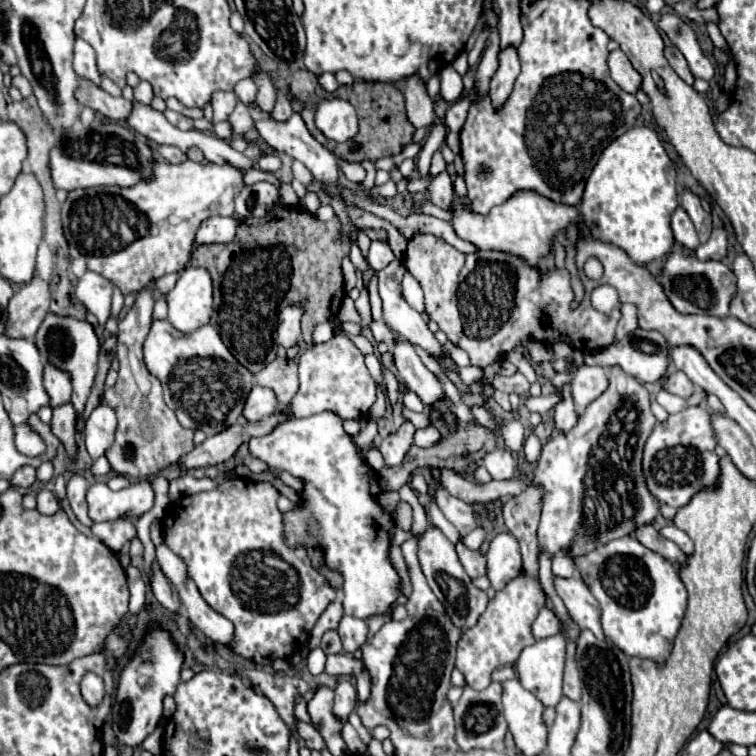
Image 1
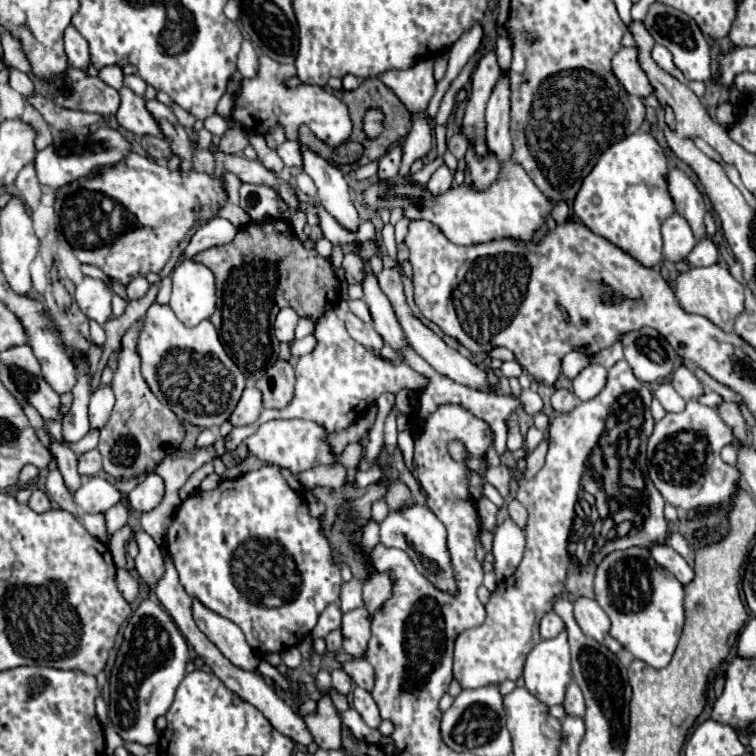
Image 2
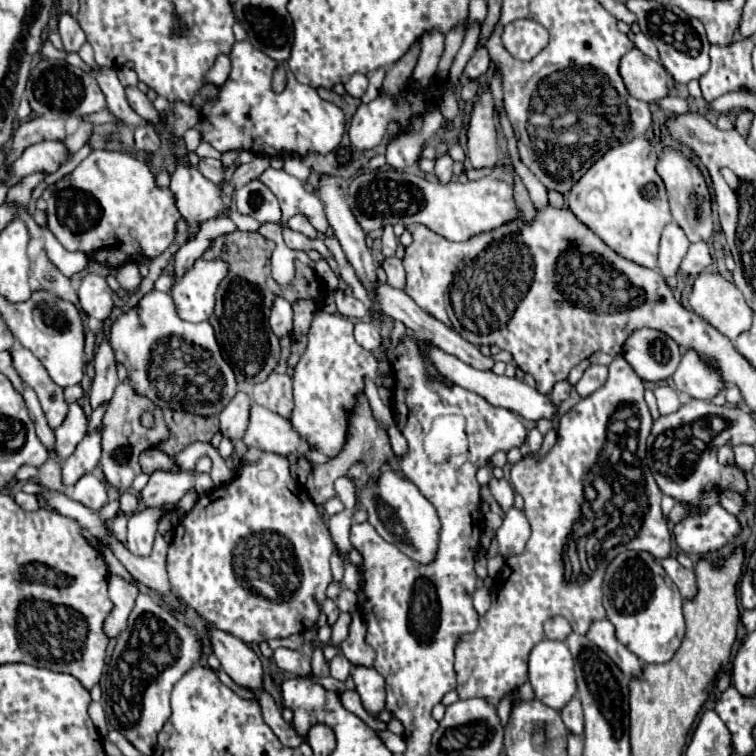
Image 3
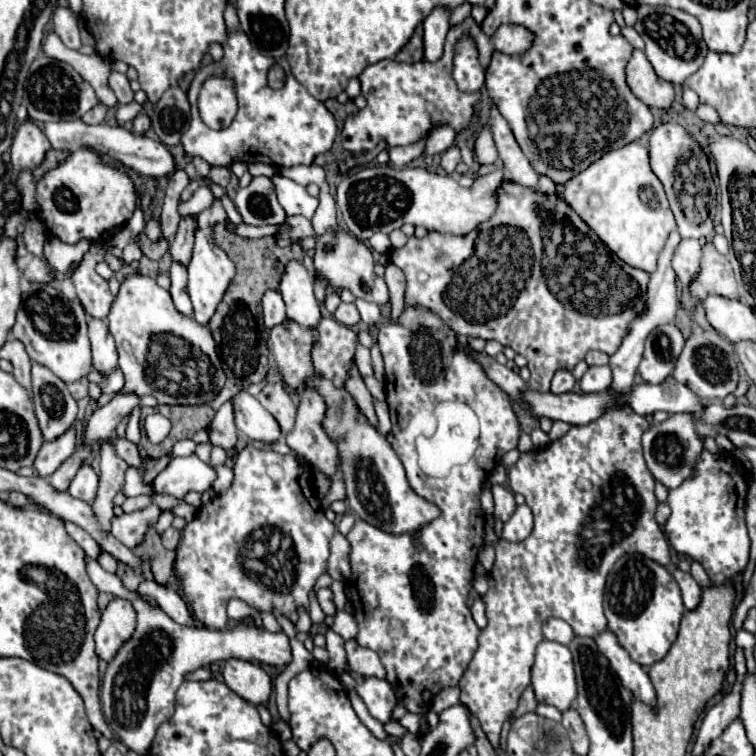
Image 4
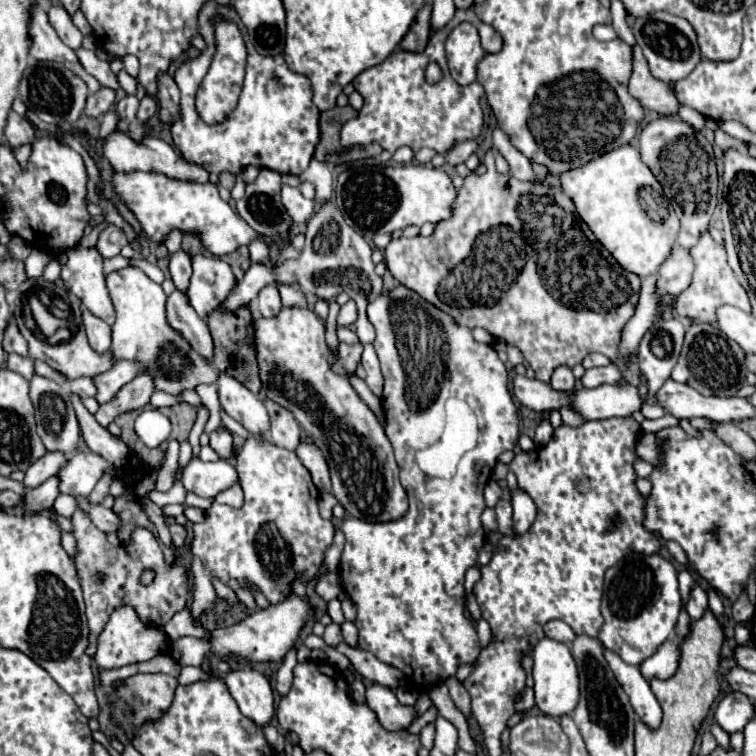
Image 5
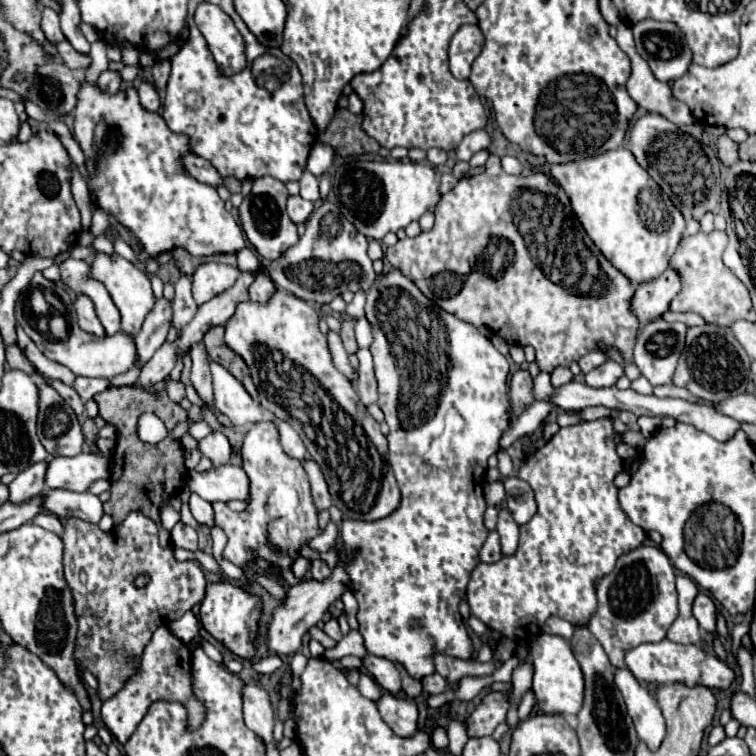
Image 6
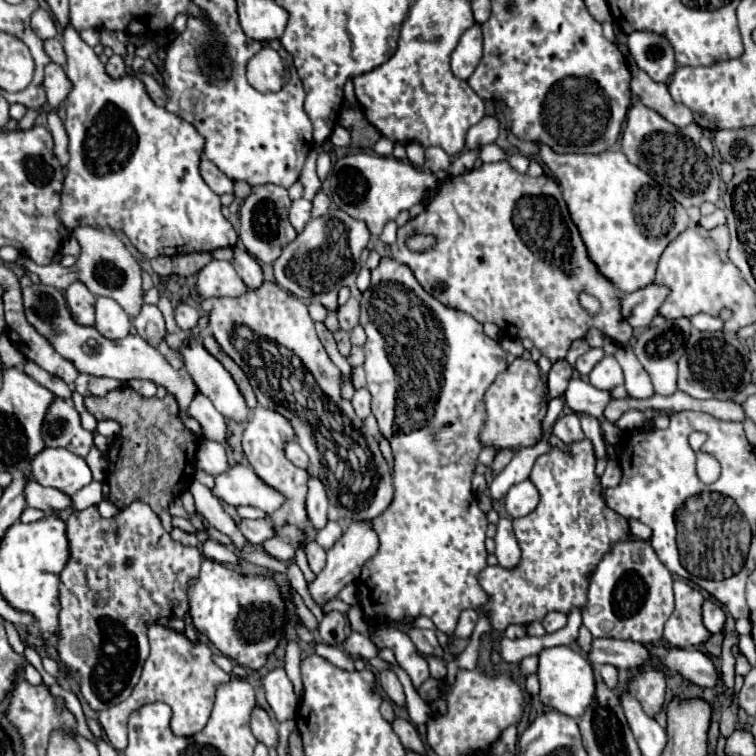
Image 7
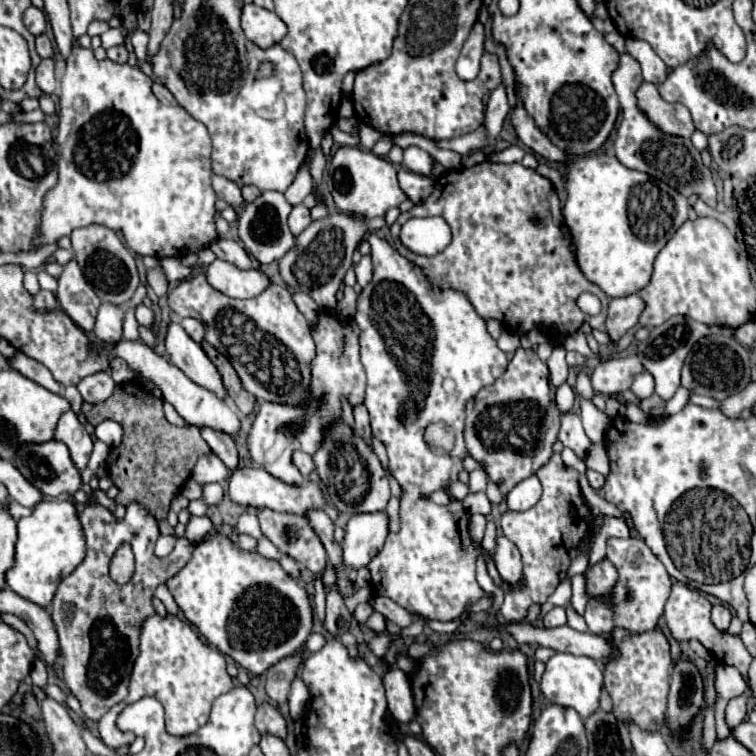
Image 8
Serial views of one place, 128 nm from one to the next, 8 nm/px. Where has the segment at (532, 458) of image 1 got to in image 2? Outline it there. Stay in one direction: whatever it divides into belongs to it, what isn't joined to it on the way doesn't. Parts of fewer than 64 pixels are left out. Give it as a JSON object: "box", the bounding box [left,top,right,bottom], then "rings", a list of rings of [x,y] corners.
{"box":[526,426,544,452],"rings":[[[532,426],[532,428],[528,430],[528,434],[526,434],[526,450],[528,450],[528,452],[532,452],[532,450],[540,444],[540,440],[542,440],[542,438],[544,438],[544,434],[542,434],[538,428],[534,428],[534,426]]]}

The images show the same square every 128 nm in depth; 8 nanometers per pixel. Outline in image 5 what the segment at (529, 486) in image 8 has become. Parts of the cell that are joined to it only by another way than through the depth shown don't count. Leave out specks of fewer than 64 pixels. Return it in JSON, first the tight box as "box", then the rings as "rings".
{"box":[510,488,536,534],"rings":[[[522,488],[510,490],[510,496],[512,496],[512,508],[514,508],[514,532],[524,534],[536,518],[536,504]]]}

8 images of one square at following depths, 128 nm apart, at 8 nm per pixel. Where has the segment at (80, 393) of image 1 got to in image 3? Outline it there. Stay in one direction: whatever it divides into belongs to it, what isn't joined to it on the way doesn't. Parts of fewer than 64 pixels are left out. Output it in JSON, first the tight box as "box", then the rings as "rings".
{"box":[54,404,86,460],"rings":[[[72,404],[64,424],[54,430],[56,436],[54,456],[58,460],[66,460],[74,452],[76,444],[84,438],[84,434],[86,434],[86,416],[78,404]]]}

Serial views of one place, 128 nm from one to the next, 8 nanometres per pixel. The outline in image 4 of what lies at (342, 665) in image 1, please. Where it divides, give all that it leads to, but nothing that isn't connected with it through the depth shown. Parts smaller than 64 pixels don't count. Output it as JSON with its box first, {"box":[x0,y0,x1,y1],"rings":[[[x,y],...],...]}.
{"box":[356,678,398,724],"rings":[[[364,678],[364,682],[356,690],[362,696],[364,704],[368,706],[370,714],[378,722],[382,722],[382,724],[392,722],[392,710],[398,704],[398,700],[396,700],[396,694],[394,694],[392,686],[388,686],[386,680]]]}

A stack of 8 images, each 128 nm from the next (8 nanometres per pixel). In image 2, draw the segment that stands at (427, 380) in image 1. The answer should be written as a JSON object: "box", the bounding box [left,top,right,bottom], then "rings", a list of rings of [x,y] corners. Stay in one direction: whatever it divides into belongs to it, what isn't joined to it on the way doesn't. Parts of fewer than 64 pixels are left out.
{"box":[362,260,408,352],"rings":[[[364,260],[364,280],[362,280],[362,290],[364,290],[364,302],[368,304],[372,322],[376,332],[384,338],[386,344],[390,344],[396,352],[400,352],[400,348],[408,342],[404,338],[404,332],[400,328],[400,322],[392,310],[390,300],[386,298],[386,294],[380,290],[376,276],[372,274],[370,262]]]}

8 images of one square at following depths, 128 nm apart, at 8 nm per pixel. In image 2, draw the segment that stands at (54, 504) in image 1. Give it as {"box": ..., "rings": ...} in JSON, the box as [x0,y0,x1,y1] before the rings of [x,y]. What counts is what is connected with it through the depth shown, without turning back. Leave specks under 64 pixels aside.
{"box":[28,490,50,512],"rings":[[[34,490],[30,500],[28,500],[28,506],[34,512],[46,512],[46,510],[50,510],[50,500],[48,500],[48,496],[42,490]]]}

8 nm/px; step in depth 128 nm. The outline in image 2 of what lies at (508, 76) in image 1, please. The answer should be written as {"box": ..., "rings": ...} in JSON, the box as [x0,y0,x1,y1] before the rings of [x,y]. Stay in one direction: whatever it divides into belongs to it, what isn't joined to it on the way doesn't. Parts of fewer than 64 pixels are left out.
{"box":[364,78,552,246],"rings":[[[508,78],[498,82],[486,108],[486,140],[488,148],[500,160],[500,174],[496,182],[492,182],[486,190],[476,190],[474,186],[452,186],[444,194],[432,194],[426,186],[410,182],[406,178],[392,178],[392,180],[376,180],[364,192],[364,204],[370,210],[394,210],[402,208],[404,218],[410,220],[428,220],[436,224],[442,234],[460,246],[490,242],[496,238],[520,238],[532,240],[532,234],[538,226],[546,222],[546,216],[552,212],[552,200],[546,198],[538,186],[530,180],[526,170],[514,162],[512,158],[512,136],[510,136],[510,90]]]}

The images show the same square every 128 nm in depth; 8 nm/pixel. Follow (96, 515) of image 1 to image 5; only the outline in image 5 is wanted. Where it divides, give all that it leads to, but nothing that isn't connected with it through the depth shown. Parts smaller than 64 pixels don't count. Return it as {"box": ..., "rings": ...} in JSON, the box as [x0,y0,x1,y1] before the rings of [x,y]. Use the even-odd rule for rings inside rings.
{"box":[56,452,238,498],"rings":[[[76,452],[58,470],[56,474],[60,480],[58,488],[62,494],[88,496],[104,474],[112,474],[112,476],[116,474],[116,468],[108,460],[104,460],[100,454]],[[192,458],[180,476],[184,488],[202,498],[214,498],[216,494],[238,484],[236,468],[230,466],[226,460],[202,462],[200,458]]]}

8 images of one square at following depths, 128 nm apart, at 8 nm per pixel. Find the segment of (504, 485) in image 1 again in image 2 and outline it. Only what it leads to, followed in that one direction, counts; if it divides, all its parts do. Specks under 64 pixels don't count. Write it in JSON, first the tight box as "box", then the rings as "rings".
{"box":[524,440,548,478],"rings":[[[542,440],[542,442],[536,446],[536,450],[532,450],[532,452],[526,456],[526,472],[524,472],[526,478],[534,476],[534,474],[544,466],[546,452],[548,452],[548,440]]]}

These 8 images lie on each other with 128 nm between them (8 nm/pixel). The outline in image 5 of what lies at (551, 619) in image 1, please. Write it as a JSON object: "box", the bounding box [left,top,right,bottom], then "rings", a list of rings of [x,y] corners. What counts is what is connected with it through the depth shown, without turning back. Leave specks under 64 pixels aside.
{"box":[544,620,576,644],"rings":[[[550,620],[550,622],[544,626],[544,634],[546,634],[548,638],[558,640],[558,642],[564,642],[564,644],[570,644],[570,642],[576,638],[574,630],[572,630],[566,622],[562,622],[562,620]]]}

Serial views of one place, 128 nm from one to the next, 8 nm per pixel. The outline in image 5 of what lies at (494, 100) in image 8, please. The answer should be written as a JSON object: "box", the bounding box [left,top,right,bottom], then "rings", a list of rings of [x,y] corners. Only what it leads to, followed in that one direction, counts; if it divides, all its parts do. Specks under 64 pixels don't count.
{"box":[446,140,478,166],"rings":[[[464,140],[464,142],[458,142],[448,154],[446,154],[446,162],[450,166],[456,166],[456,164],[462,164],[466,162],[466,158],[470,154],[474,154],[478,150],[478,142],[476,140]]]}

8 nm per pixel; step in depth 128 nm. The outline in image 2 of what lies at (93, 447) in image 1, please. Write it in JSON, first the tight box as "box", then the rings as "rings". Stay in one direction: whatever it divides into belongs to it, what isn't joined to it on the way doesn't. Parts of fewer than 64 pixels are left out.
{"box":[90,384,114,428],"rings":[[[100,384],[98,390],[94,390],[90,394],[90,426],[92,428],[100,428],[104,426],[104,422],[108,420],[108,414],[112,414],[112,406],[114,406],[114,392],[112,386]]]}

